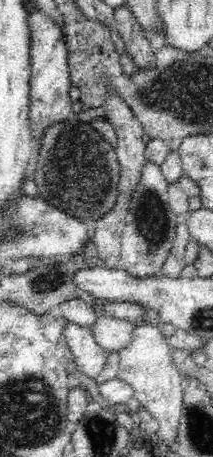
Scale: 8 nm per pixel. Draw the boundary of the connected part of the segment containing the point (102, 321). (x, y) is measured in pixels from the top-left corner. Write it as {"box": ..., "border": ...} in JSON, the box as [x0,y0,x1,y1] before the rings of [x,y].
{"box":[92,316,136,352],"border":[[[114,316],[97,317],[92,327],[93,335],[99,346],[110,352],[119,352],[127,348],[136,324],[129,319],[119,320]]]}

